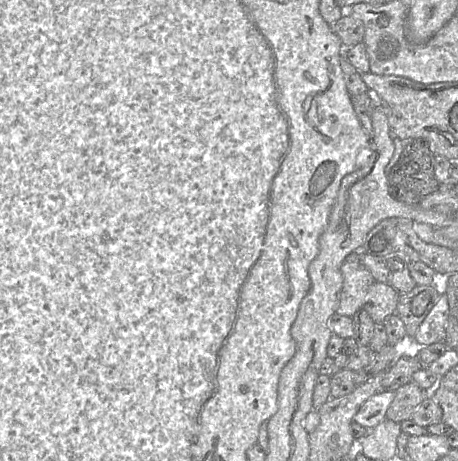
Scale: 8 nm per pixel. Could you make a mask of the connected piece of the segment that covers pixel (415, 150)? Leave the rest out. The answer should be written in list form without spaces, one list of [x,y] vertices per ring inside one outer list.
[[[414,138],[405,141],[404,148],[394,164],[387,172],[388,191],[395,199],[409,205],[418,205],[427,195],[438,189],[435,177],[435,155],[425,138]]]

